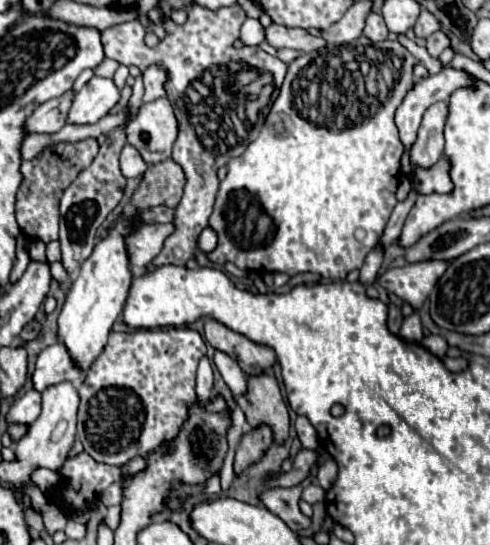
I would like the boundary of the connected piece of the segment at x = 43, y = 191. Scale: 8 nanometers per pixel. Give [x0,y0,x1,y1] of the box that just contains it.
[16,138,98,244]

